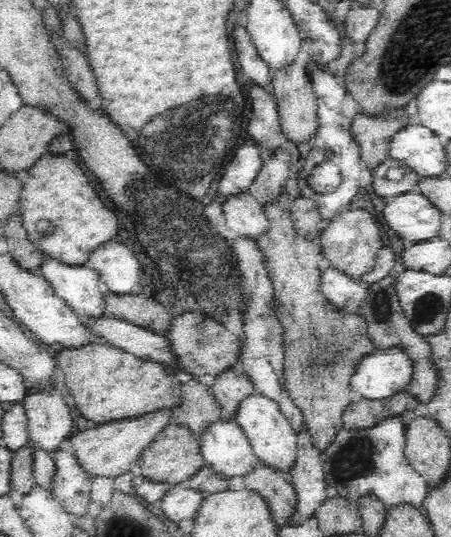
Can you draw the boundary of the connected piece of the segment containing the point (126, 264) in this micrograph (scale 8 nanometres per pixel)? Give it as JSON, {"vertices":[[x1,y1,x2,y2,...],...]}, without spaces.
{"vertices":[[113,239,97,246,84,265,97,271,99,284,104,290,118,295,131,293,142,276,142,268,133,250]]}

